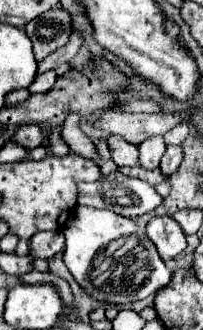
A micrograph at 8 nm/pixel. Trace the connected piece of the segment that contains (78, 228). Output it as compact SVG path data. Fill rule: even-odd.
M75 206L73 214L69 216L69 222L65 224L63 234L65 234L63 260L65 260L67 268L71 270L73 278L79 282L79 286L101 302L143 300L171 282L171 272L159 258L153 242L147 238L147 234L141 228L137 228L137 224L133 220L129 220L125 216L117 216L111 210L99 210L99 208L91 208L91 206ZM129 236L137 238L143 248L137 246L137 250L133 248L131 252L127 252L127 256L117 258L117 264L113 264L113 260L111 260L109 266L99 266L95 270L95 254L101 248L105 248L111 240L129 238Z

